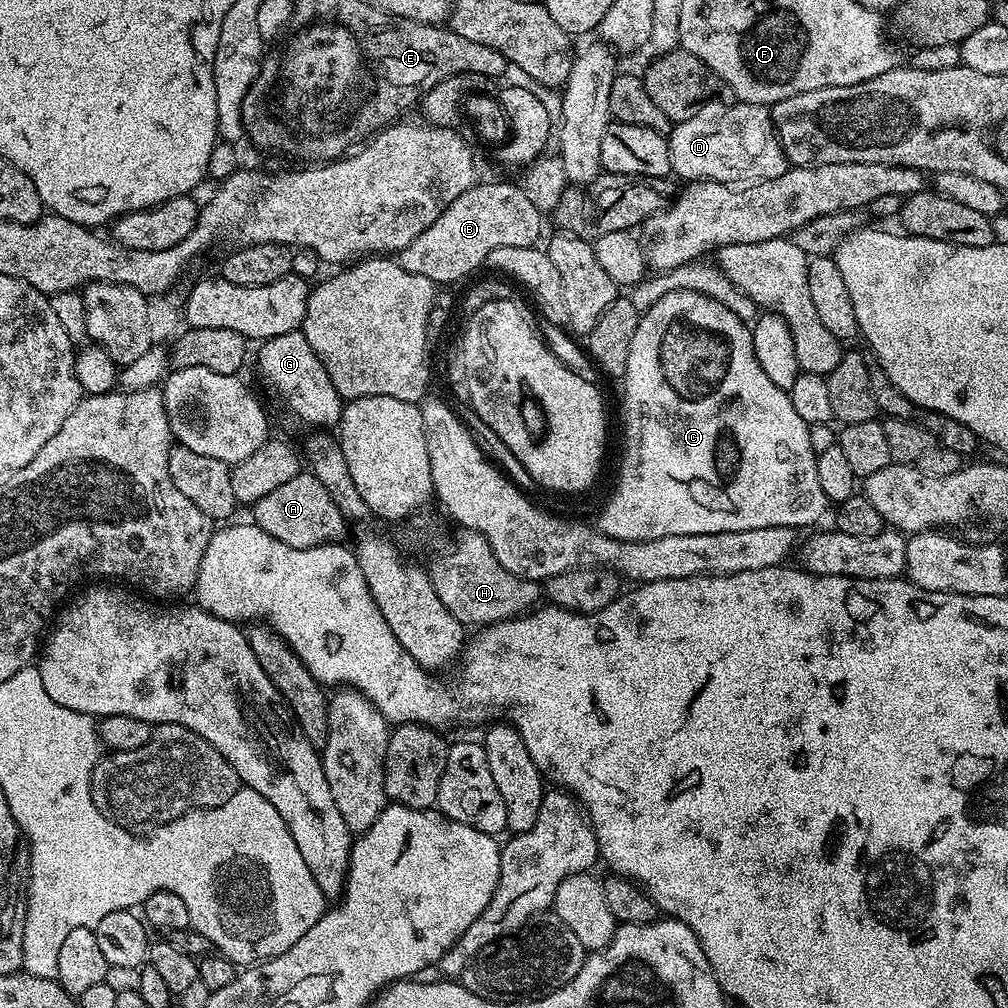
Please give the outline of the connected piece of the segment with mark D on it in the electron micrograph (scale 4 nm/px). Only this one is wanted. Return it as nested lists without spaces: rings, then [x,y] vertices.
[[[732,102],[727,108],[720,103],[703,104],[694,118],[679,121],[667,133],[671,175],[684,182],[713,180],[747,186],[757,180],[778,178],[788,171],[790,165],[772,124],[771,111],[763,104]]]

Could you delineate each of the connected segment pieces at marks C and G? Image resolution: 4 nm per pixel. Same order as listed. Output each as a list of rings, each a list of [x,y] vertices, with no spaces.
[[[674,290],[668,292],[650,310],[642,313],[638,330],[630,341],[630,354],[626,358],[626,370],[622,377],[624,383],[624,457],[620,460],[620,477],[616,480],[616,489],[612,497],[604,504],[600,512],[598,529],[612,539],[622,542],[638,542],[666,538],[670,534],[722,534],[730,530],[758,530],[766,526],[782,526],[803,530],[807,524],[820,520],[824,511],[829,511],[830,501],[822,494],[822,485],[818,482],[817,453],[810,446],[810,426],[798,418],[794,402],[785,389],[774,386],[766,370],[758,366],[754,354],[752,329],[743,324],[722,302],[694,290]]]
[[[301,329],[276,335],[263,341],[259,348],[258,370],[265,384],[275,390],[292,415],[312,428],[339,425],[344,401]]]

